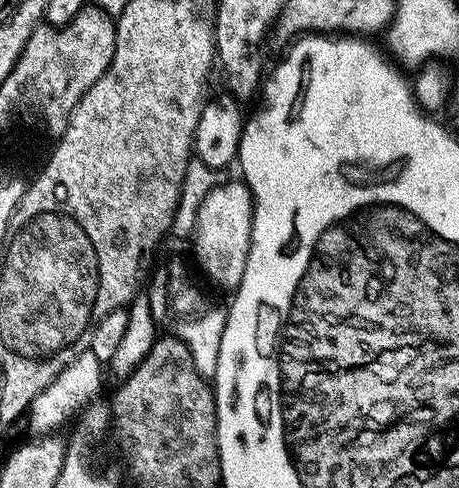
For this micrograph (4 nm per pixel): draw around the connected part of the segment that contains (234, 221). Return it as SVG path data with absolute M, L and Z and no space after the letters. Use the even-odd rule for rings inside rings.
M223 182L203 200L196 218L192 242L198 264L214 284L233 290L244 278L244 268L250 253L250 235L254 225L254 197L245 183Z

